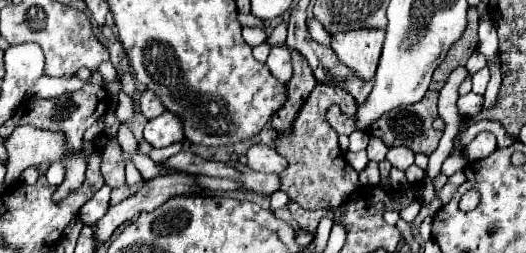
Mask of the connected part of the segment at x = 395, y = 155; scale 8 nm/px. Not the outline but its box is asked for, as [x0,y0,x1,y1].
[387,147,415,171]

